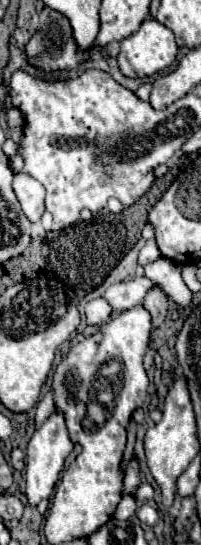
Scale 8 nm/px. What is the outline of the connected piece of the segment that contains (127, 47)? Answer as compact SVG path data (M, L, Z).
M144 20L140 30L120 42L118 66L128 78L148 78L170 68L176 60L178 46L172 32L158 20Z

